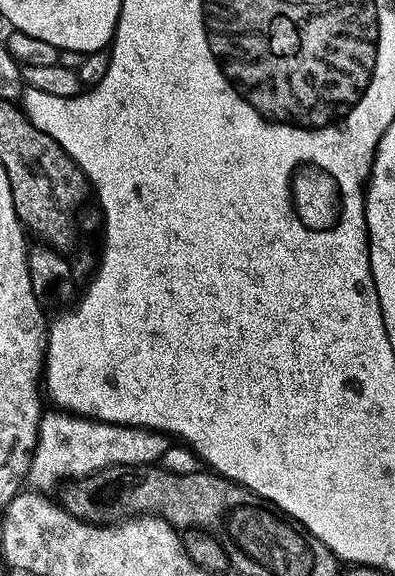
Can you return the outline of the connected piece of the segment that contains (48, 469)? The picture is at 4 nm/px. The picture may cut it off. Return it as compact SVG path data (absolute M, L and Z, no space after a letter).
M67 410L45 411L40 417L40 431L36 437L36 450L32 453L31 467L41 468L46 475L56 472L56 464L64 464L69 477L91 477L100 474L103 468L115 464L145 466L159 461L170 447L169 441L155 430L145 430L139 426L105 424L103 420L85 418Z

